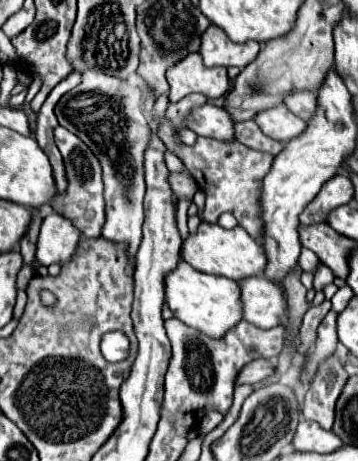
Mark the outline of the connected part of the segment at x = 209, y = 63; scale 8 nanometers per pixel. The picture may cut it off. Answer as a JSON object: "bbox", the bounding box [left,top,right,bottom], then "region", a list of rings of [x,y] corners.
{"bbox":[200,23,260,67],"region":[[[214,23],[204,31],[202,35],[202,45],[200,45],[200,55],[204,59],[206,67],[246,67],[248,63],[252,63],[256,59],[260,51],[260,45],[256,41],[248,41],[248,43],[232,43],[224,31],[220,31],[220,27],[216,27]]]}

